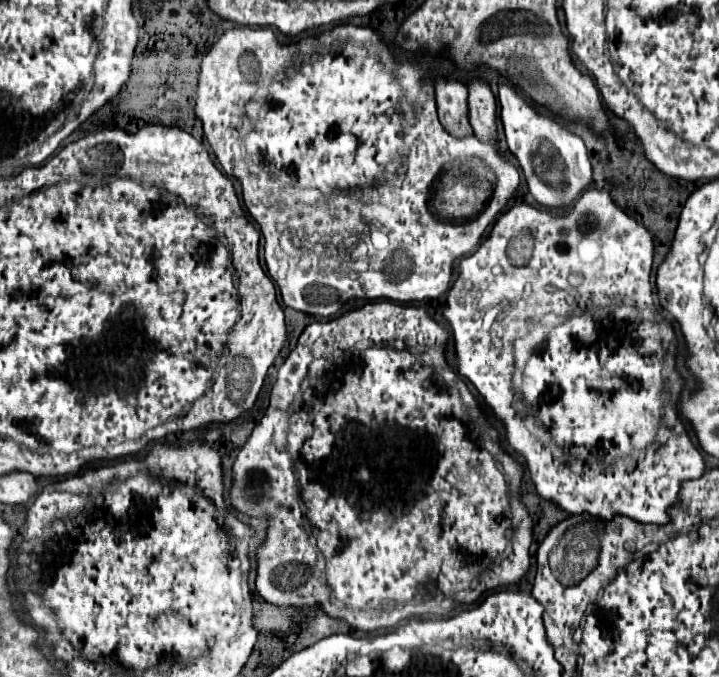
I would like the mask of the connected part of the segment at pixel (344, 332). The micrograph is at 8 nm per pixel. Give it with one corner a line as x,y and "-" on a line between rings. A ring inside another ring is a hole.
376,302
376,304
366,304
366,306
364,306
364,308
360,308
360,310
352,310
352,312
346,312
346,314
342,314
342,316
340,316
340,318
334,318
334,320
328,320
328,322
314,322
314,324
310,324
310,326
306,326
306,330
304,330
304,332
302,332
302,336
300,336
300,340
298,340
298,344
296,344
296,348
294,348
294,350
292,350
292,352
290,352
290,356
288,356
288,358
286,358
286,360
284,360
284,364
282,364
282,366
280,366
280,370
278,370
278,380
276,380
276,384
274,384
274,388
272,388
272,390
271,390
271,393
270,393
270,402
269,402
269,406
268,406
268,409
267,409
267,410
266,410
266,412
265,412
265,414
264,414
264,416
263,416
263,418
262,418
262,419
261,419
261,420
260,420
260,423
259,423
259,422
258,422
258,423
257,423
257,424
256,424
256,426
255,426
255,428
254,428
254,432
252,432
252,436
250,436
250,438
248,438
248,442
246,442
246,444
244,444
244,448
242,448
242,450
240,450
240,454
238,454
238,458
236,458
236,462
234,462
234,486
232,486
232,490
230,490
230,498
232,498
232,506
234,506
234,508
236,508
236,510
240,510
240,512
246,512
246,514
250,514
250,516
268,516
268,518
270,518
270,526
268,526
268,538
266,538
266,542
264,542
264,544
262,544
262,546
260,546
260,548
258,548
258,576
256,576
256,590
258,590
258,594
260,594
260,596
262,596
262,598
264,598
264,600
268,600
268,602
272,602
272,604
278,604
278,606
302,606
302,604
310,604
310,606
312,606
312,604
320,604
320,606
324,606
324,608
336,608
336,610
338,610
338,616
340,616
340,618
344,618
344,620
348,620
348,622
350,622
350,624
352,624
352,626
354,626
354,628
360,628
360,630
376,630
376,628
382,628
382,626
384,626
384,628
388,628
388,626
394,626
394,624
398,624
398,622
400,622
400,620
402,620
402,618
410,618
410,616
416,616
416,614
420,614
420,608
414,608
414,606
412,606
412,604
402,604
402,606
390,606
390,608
380,608
380,610
374,610
374,612
360,612
360,610
370,610
370,608
376,608
376,606
386,606
386,604
388,604
388,602
408,602
408,600
418,600
418,602
422,602
422,600
430,600
430,604
432,604
432,600
434,600
434,614
438,614
438,616
446,616
446,614
448,614
448,612
450,612
450,610
452,610
452,608
454,608
454,606
456,606
456,604
458,604
458,600
456,600
456,598
452,598
452,596
454,596
454,594
456,594
456,592
460,592
460,590
466,590
466,588
468,588
468,582
472,582
472,578
476,578
476,576
478,576
478,574
482,574
482,570
484,570
484,568
486,568
486,566
488,566
488,560
494,560
494,558
496,558
496,556
498,556
498,554
502,554
502,550
504,550
504,548
506,548
506,542
508,542
508,538
510,538
510,520
508,520
508,508
510,508
510,509
526,509
526,519
525,519
525,520
524,520
524,521
522,521
522,522
521,522
521,524
520,524
520,525
519,525
519,526
518,526
518,527
516,527
516,528
515,528
515,529
514,529
514,532
513,532
513,535
512,535
512,538
511,538
511,543
512,543
512,548
513,548
513,554
512,554
512,556
510,556
510,558
506,558
506,560
502,560
502,584
512,584
512,582
518,582
518,580
520,580
520,578
522,578
522,574
524,574
524,572
526,572
526,570
528,570
528,569
529,569
529,567
530,567
530,559
531,559
531,556
530,556
530,553
529,553
529,549
530,549
530,546
531,546
531,543
532,543
532,533
533,533
533,522
532,522
532,519
531,519
531,518
530,518
530,516
529,516
529,513
528,513
528,510
527,510
527,508
526,508
526,507
525,507
525,506
524,506
524,505
523,505
523,503
522,503
522,501
521,501
521,499
522,499
522,493
521,493
521,480
522,480
522,476
523,476
523,470
524,470
524,469
523,469
523,465
521,465
521,464
520,464
520,463
519,463
519,462
518,462
518,461
517,461
517,460
516,460
516,458
515,458
515,457
513,457
513,456
512,456
512,455
509,455
509,454
508,454
508,453
507,453
507,452
505,452
505,451
504,451
504,450
503,450
503,449
502,449
502,447
501,447
501,446
500,446
500,445
499,445
499,442
498,442
498,435
496,435
496,429
495,429
495,427
493,427
493,426
490,426
490,427
489,427
489,431
488,431
488,435
487,435
487,436
488,436
488,437
491,437
491,444
495,444
495,445
498,445
498,446
493,446
493,447
492,447
492,450
498,450
498,452
488,452
488,450
486,450
486,428
488,428
488,424
484,424
484,422
482,422
482,420
484,420
484,416
480,416
480,403
479,403
479,401
478,401
478,400
477,400
477,399
476,399
476,398
475,398
475,397
474,397
474,396
472,396
472,394
470,394
470,390
468,390
468,388
466,388
466,384
464,384
464,382
462,382
462,379
461,379
461,377
460,377
460,376
459,376
459,375
458,375
458,374
457,374
457,373
456,373
456,372
455,372
455,371
454,371
454,369
453,369
453,368
452,368
452,367
450,367
450,366
449,366
449,365
448,365
448,364
446,364
446,360
444,360
444,346
446,346
446,340
448,340
448,334
446,334
446,330
444,330
444,328
442,328
442,326
438,326
438,324
436,324
436,322
434,322
434,320
432,320
432,318
430,318
430,316
428,316
428,314
426,314
426,310
422,310
422,308
414,308
414,306
400,306
400,304
394,304
394,302
-
316,358
330,358
330,360
324,360
324,362
322,362
322,370
320,370
320,372
318,372
318,380
316,380
316,382
314,382
314,386
312,386
312,388
306,388
306,390
304,390
304,392
302,392
302,388
300,388
300,384
304,384
304,378
308,378
308,374
306,374
306,372
308,372
308,366
310,366
310,362
312,362
312,360
316,360
-
380,396
390,396
390,400
392,400
392,406
390,406
390,410
388,410
388,412
386,412
386,418
382,418
382,412
380,412
-
289,424
290,424
290,428
288,428
288,440
292,440
292,442
294,442
294,440
296,440
296,442
298,442
298,444
300,444
300,446
298,446
298,448
300,448
300,450
298,450
298,464
294,464
294,462
292,462
292,459
290,459
290,454
288,454
288,452
286,452
286,450
278,450
278,448
276,448
276,444
274,444
274,431
275,431
275,430
277,430
277,429
278,429
278,426
288,426
288,425
289,425
-
294,466
296,466
296,472
298,472
298,466
300,466
300,468
304,468
304,472
306,472
306,474
300,474
300,478
296,478
296,472
294,472
-
298,480
300,480
300,484
302,484
302,500
304,500
304,504
306,504
306,508
308,508
308,512
306,512
306,516
305,516
305,519
306,519
306,524
307,524
307,523
308,523
308,522
309,522
309,520
310,520
310,522
312,522
312,526
314,526
314,530
312,530
312,532
314,532
314,536
316,536
316,544
310,544
310,540
308,540
308,534
306,534
306,530
304,530
304,516
302,516
302,508
300,508
300,504
298,504
298,500
300,500
300,488
298,488
-
328,584
330,584
330,588
332,588
332,592
334,592
334,598
336,598
336,600
340,600
340,602
344,602
344,604
346,604
346,606
350,606
350,608
358,608
358,610
348,610
348,608
340,608
340,606
336,606
336,600
334,600
334,598
332,598
332,592
330,592
330,588
328,588

